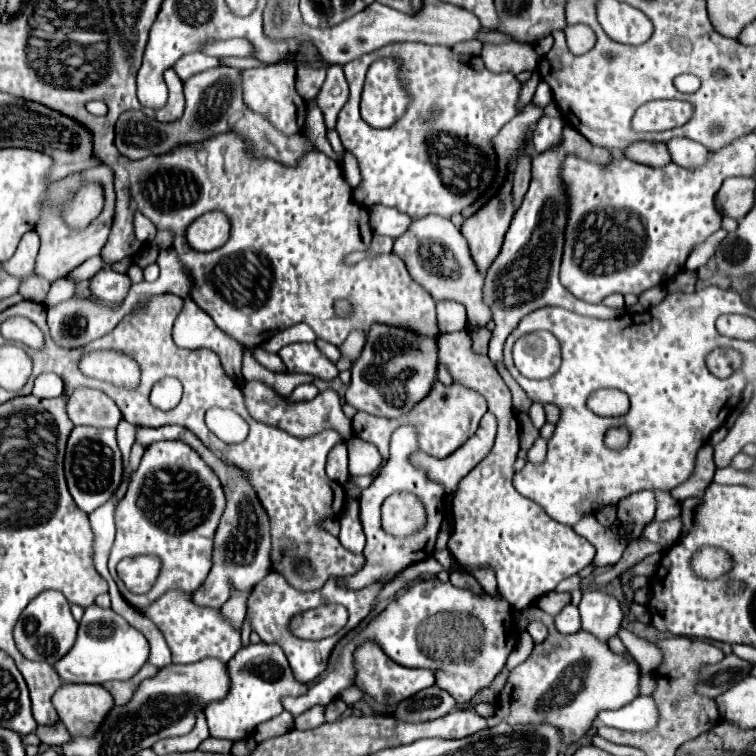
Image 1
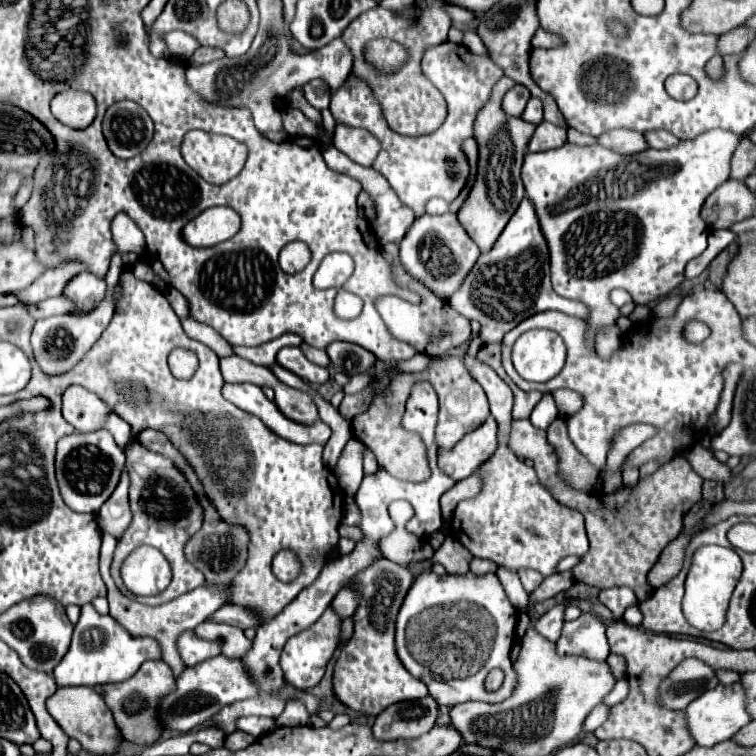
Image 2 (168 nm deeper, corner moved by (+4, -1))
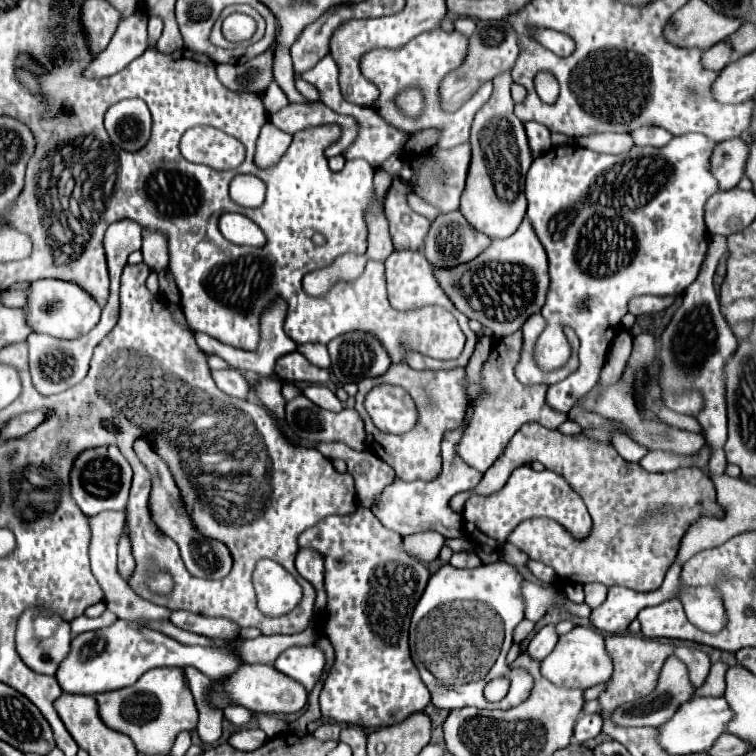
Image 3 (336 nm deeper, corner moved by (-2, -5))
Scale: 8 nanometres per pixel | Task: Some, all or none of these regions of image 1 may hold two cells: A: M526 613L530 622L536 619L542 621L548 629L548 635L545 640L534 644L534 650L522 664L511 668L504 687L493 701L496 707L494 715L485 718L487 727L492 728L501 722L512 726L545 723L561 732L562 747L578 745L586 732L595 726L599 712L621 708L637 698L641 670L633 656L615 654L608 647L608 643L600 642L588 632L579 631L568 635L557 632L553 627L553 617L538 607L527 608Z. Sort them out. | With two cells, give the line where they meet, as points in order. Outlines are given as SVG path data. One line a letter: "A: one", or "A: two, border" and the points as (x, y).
A: one

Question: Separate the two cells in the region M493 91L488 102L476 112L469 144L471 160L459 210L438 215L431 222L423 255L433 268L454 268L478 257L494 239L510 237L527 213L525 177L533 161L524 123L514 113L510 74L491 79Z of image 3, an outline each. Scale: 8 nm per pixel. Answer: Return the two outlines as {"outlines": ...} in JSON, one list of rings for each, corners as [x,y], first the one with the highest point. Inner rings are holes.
{"outlines":[[[[510,74],[497,76],[495,79],[491,79],[491,83],[493,84],[491,97],[476,112],[471,125],[469,138],[471,160],[459,210],[479,233],[484,233],[494,240],[510,237],[525,219],[527,213],[527,200],[524,193],[525,177],[533,161],[533,154],[526,136],[524,123],[518,120],[513,110],[516,103],[511,97],[512,76]]],[[[460,210],[438,215],[431,222],[423,246],[423,255],[433,268],[454,268],[478,257],[484,249],[492,244],[492,239],[484,233],[479,233],[471,223],[464,218]]]]}

